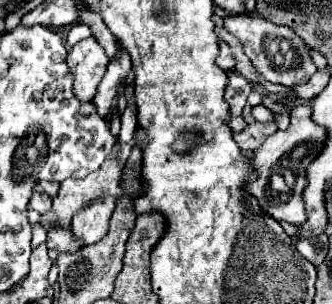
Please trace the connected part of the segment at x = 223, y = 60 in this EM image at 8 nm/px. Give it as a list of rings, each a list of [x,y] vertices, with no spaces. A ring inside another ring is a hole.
[[[220,42],[220,54],[218,54],[218,58],[216,58],[216,64],[222,68],[222,70],[234,70],[234,64],[236,64],[236,60],[234,60],[234,56],[232,56],[232,52],[230,52],[230,46],[226,44],[226,42]]]

